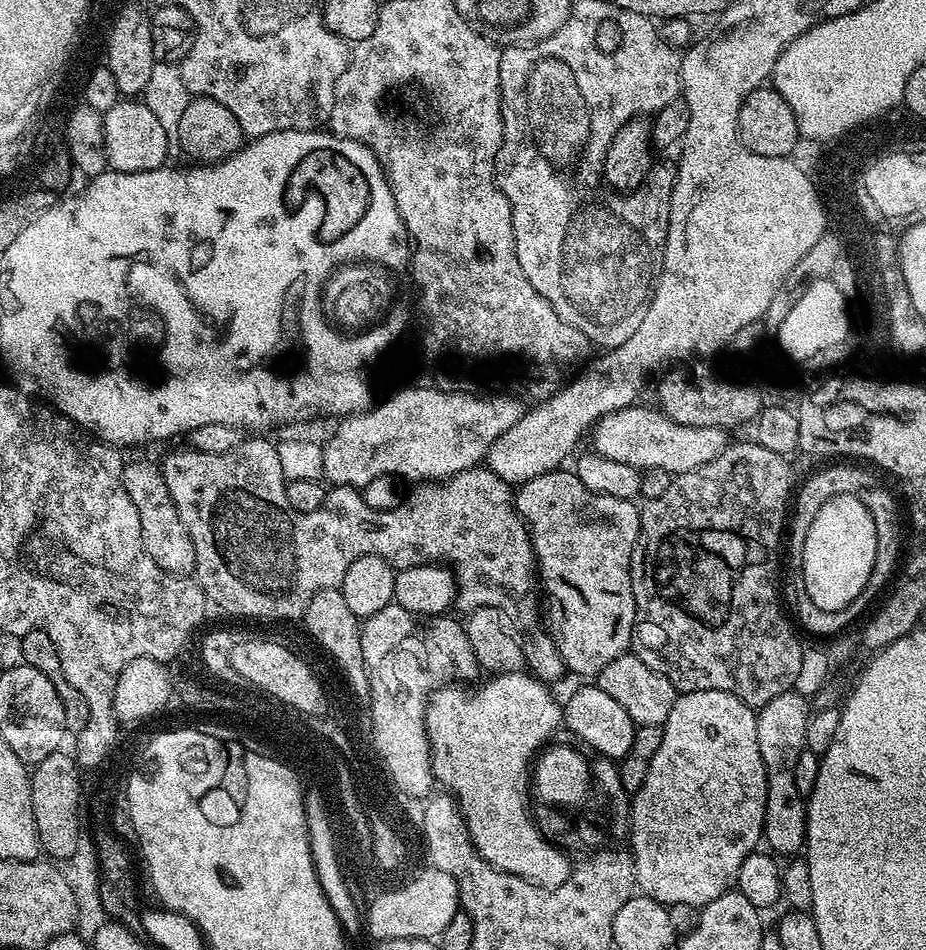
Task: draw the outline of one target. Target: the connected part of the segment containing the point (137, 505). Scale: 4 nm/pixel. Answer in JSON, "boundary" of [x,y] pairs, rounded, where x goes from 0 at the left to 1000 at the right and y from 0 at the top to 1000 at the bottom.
{"boundary":[[[139,483],[134,489],[133,506],[136,520],[140,520],[140,528],[145,528],[145,537],[149,537],[157,583],[172,598],[188,606],[202,607],[211,603],[210,571],[205,571],[205,562],[201,562],[201,554],[197,554],[197,545],[192,545],[192,537],[184,524],[184,516],[179,516],[179,507],[173,498],[173,488],[163,488],[160,484]]]}

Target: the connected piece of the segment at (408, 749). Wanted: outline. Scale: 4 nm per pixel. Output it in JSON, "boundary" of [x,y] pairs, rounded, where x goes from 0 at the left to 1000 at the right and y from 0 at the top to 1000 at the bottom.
{"boundary":[[[424,634],[396,649],[389,662],[391,685],[396,691],[405,725],[406,779],[410,792],[431,821],[430,827],[450,840],[461,839],[469,826],[467,786],[462,784],[462,767],[458,764],[460,742],[467,729],[489,718],[510,718],[521,707],[502,658],[486,649],[450,648]]]}

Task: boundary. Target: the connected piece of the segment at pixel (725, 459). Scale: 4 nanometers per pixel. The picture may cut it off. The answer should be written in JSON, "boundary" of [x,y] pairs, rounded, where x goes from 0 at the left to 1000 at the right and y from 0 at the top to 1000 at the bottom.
{"boundary":[[[790,465],[780,474],[780,478],[775,478],[775,482],[762,486],[762,491],[727,500],[722,512],[714,521],[697,525],[690,532],[691,564],[687,568],[687,579],[683,582],[683,620],[687,635],[687,654],[683,664],[680,686],[681,689],[693,693],[693,697],[698,697],[702,705],[711,705],[711,709],[724,714],[731,729],[758,726],[786,728],[790,733],[796,733],[809,745],[820,747],[833,736],[857,725],[859,716],[865,704],[869,679],[864,678],[854,655],[847,649],[847,644],[842,641],[842,623],[838,620],[838,601],[842,598],[838,588],[844,585],[844,561],[849,556],[849,536],[853,531],[851,513],[855,509],[855,493],[850,487],[852,485],[848,481],[827,474],[826,469],[817,465],[810,465],[810,467]]]}

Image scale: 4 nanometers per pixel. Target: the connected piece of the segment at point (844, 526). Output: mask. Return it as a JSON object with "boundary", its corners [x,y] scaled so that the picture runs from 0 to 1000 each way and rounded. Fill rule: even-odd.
{"boundary":[[[924,520],[896,524],[896,528],[892,528],[883,541],[879,541],[868,575],[862,602],[868,605],[868,623],[877,635],[874,637],[883,644],[919,641],[928,633],[944,596],[944,546],[935,533]]]}

